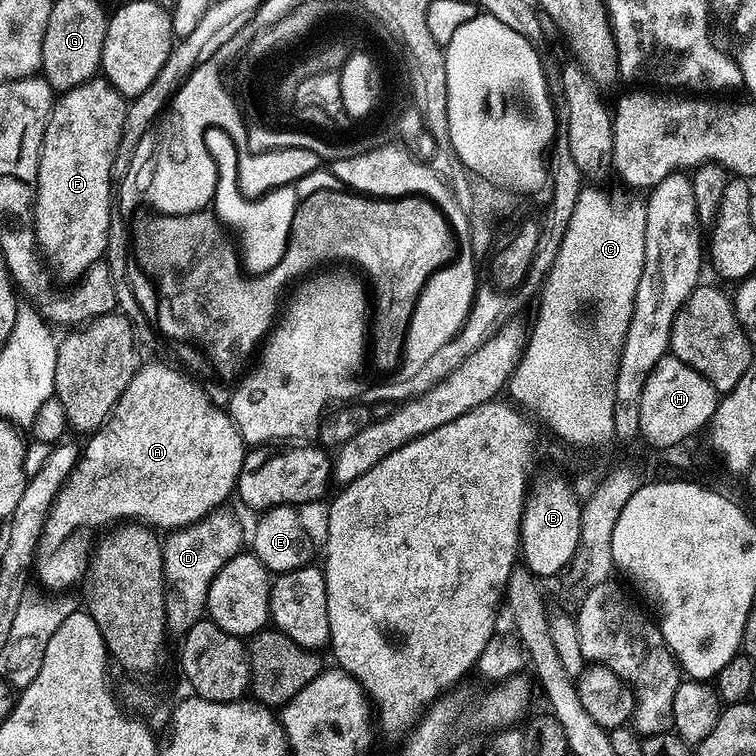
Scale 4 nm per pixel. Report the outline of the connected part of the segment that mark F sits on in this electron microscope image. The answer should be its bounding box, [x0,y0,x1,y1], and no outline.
[34,78,128,278]

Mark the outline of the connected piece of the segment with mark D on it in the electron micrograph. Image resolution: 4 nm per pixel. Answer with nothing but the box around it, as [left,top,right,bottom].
[163,511,246,633]

